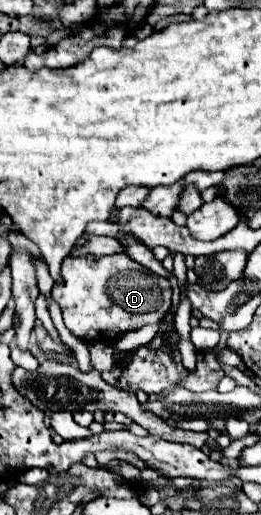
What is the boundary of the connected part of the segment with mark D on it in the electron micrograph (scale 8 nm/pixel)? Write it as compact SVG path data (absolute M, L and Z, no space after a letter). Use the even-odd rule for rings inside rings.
M126 254L66 256L60 270L62 282L52 288L52 300L60 306L66 328L84 342L112 342L122 332L160 322L172 306L170 282L148 270L134 272L141 269L142 266Z

